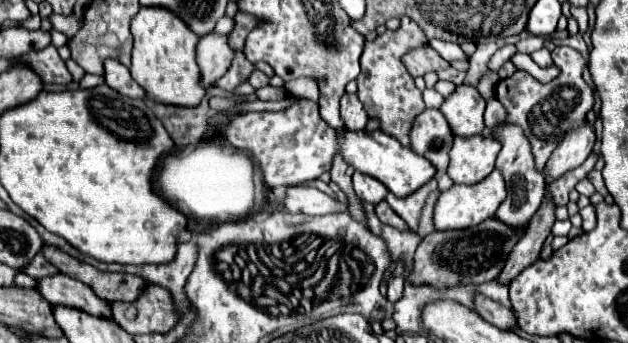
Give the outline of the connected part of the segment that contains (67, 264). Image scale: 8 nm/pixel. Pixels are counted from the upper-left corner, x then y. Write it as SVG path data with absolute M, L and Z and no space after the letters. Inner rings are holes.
M43 244L41 254L45 256L47 262L55 264L59 272L85 282L103 300L135 300L139 296L139 290L145 284L143 278L133 274L101 272L85 262L79 262L77 258L71 258L69 254L49 244Z

